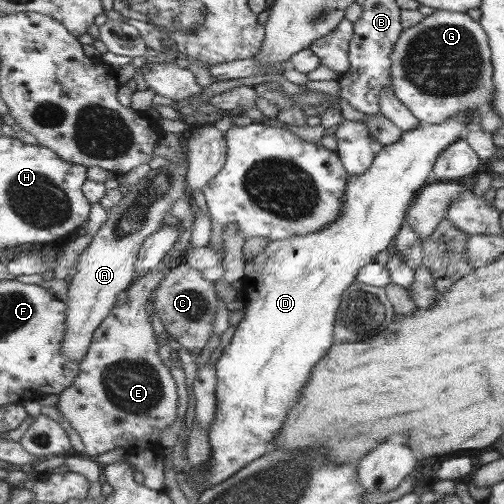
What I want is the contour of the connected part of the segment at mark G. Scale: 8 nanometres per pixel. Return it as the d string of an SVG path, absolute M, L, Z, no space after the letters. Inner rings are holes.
M435 11L417 26L403 31L391 58L391 86L399 100L413 111L423 125L443 124L460 112L470 112L473 119L470 120L469 130L479 128L477 114L481 106L491 106L496 91L490 38L480 21L473 20L467 13Z

